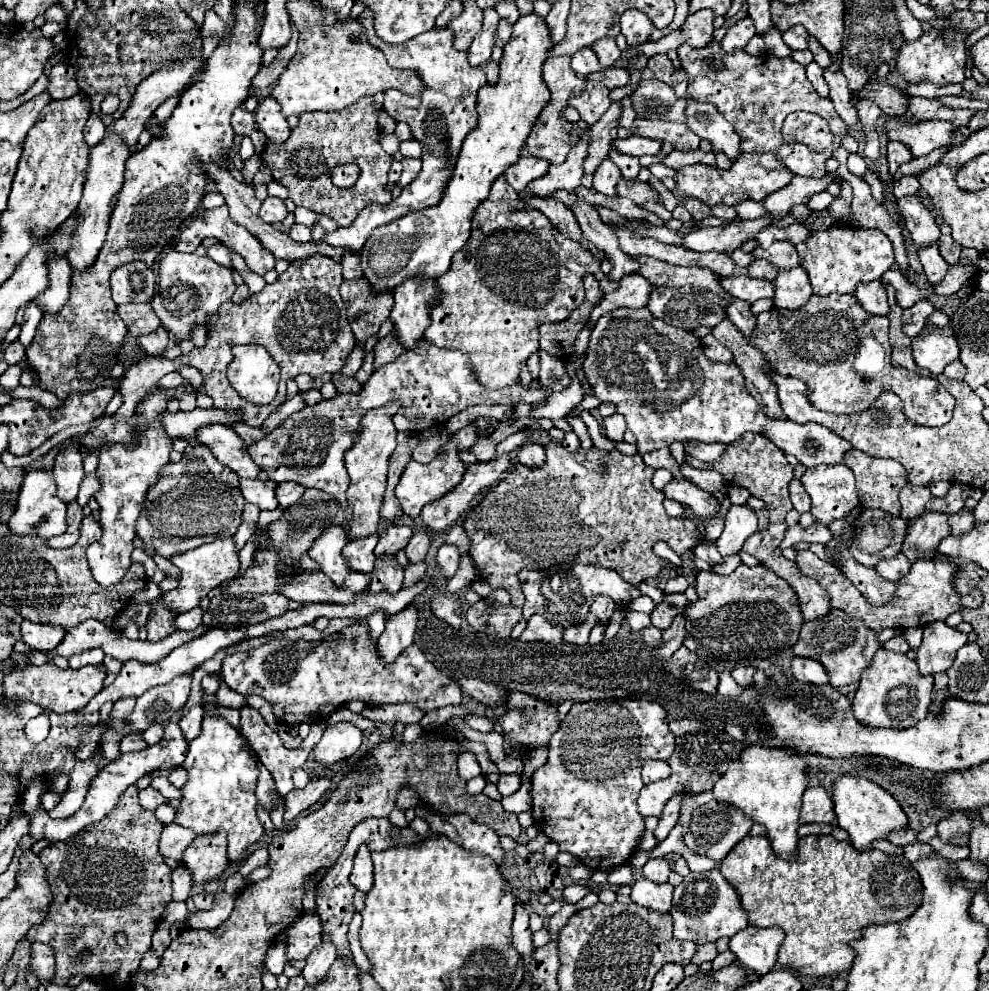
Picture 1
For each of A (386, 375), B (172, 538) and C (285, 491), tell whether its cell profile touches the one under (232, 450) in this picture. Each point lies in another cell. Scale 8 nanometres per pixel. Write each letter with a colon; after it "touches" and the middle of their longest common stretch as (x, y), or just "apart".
A: touches (252, 458)
B: touches (219, 460)
C: apart

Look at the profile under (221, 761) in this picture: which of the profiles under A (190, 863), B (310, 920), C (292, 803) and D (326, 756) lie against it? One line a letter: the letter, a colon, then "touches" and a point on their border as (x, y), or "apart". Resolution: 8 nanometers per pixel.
A: touches (225, 837)
B: apart
C: apart
D: apart

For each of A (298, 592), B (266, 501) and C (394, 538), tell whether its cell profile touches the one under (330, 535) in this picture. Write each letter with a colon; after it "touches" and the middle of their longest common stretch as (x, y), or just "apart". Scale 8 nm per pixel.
A: touches (332, 581)
B: apart
C: apart

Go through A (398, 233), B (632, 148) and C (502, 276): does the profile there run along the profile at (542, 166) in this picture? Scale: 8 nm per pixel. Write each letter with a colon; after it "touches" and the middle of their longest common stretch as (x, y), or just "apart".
A: touches (512, 164)
B: apart
C: touches (509, 184)

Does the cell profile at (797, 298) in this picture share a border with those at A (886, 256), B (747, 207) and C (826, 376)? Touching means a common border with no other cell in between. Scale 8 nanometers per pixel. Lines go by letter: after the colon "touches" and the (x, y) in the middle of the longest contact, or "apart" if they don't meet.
A: touches (807, 277)
B: apart
C: touches (797, 308)

